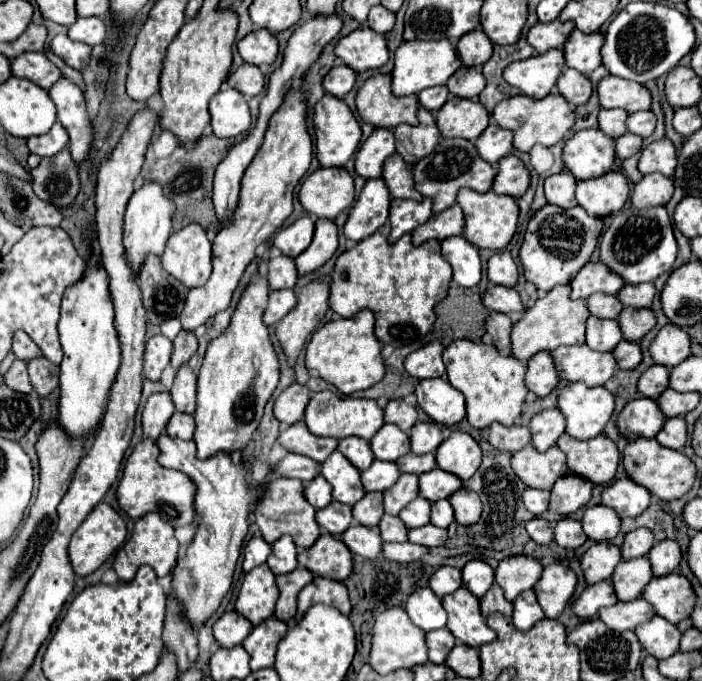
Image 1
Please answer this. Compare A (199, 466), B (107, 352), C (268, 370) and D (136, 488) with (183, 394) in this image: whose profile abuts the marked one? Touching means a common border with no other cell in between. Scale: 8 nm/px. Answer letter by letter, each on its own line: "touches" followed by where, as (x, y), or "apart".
A: apart
B: apart
C: touches (195, 393)
D: apart

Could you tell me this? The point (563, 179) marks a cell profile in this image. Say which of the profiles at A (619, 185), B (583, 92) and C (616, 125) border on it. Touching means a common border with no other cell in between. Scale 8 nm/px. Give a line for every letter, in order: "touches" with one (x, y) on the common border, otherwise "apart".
A: touches (575, 195)
B: apart
C: apart

